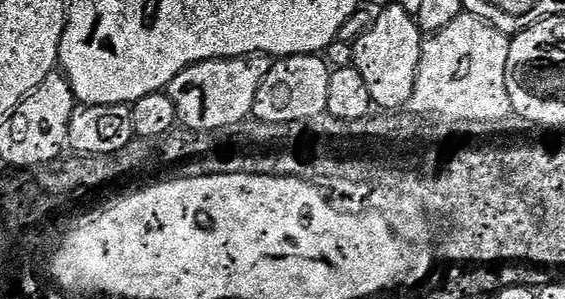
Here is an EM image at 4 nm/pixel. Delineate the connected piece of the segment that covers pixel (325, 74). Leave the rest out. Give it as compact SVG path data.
M321 55L284 56L274 60L272 70L268 70L268 78L260 86L256 94L256 106L253 119L264 122L309 122L316 114L324 114L328 106L328 84L330 82L331 65L322 61Z

